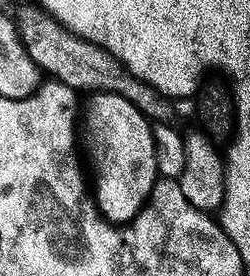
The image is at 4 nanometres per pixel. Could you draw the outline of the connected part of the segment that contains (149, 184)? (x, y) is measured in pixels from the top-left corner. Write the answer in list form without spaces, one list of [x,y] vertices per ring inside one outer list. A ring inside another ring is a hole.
[[[99,91],[88,96],[89,108],[85,111],[85,135],[89,138],[89,151],[97,166],[97,207],[102,216],[112,224],[126,224],[138,215],[158,182],[157,141],[154,128],[145,114],[127,97],[119,97],[110,91]]]

